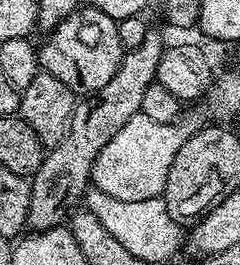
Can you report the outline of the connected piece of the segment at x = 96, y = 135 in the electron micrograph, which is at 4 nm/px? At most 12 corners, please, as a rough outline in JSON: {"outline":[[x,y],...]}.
{"outline":[[149,30],[30,177],[27,224],[64,225],[101,148],[144,109],[165,41]]}

